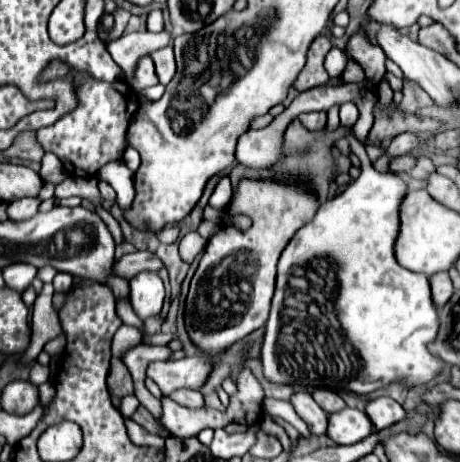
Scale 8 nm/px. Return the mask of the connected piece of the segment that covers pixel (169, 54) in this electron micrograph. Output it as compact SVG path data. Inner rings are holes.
M167 45L167 47L159 49L159 51L155 51L155 53L151 55L151 59L153 59L153 63L155 63L155 71L157 71L159 81L161 81L163 85L167 85L167 83L173 79L173 75L175 75L173 47Z

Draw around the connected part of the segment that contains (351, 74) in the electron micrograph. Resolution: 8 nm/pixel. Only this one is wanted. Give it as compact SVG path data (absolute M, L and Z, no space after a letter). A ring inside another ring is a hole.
M347 59L347 65L345 65L345 71L341 73L341 79L345 83L359 83L365 79L365 73L363 73L361 65L357 65L353 59Z

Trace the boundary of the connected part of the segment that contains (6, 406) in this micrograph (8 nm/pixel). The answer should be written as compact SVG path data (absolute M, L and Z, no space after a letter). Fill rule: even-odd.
M13 381L1 393L1 409L13 415L25 415L39 403L39 391L29 381Z

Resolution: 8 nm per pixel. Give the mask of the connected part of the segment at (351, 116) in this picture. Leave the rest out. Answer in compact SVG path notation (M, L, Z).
M343 103L339 115L341 115L341 125L345 125L345 127L353 127L357 123L357 119L359 119L359 111L351 103Z

